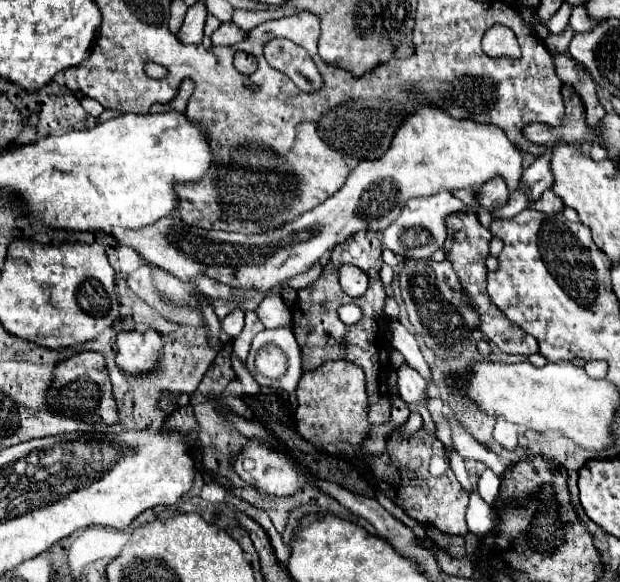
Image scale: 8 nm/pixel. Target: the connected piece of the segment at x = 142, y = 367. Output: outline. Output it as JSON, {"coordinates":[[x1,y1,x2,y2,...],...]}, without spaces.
{"coordinates":[[149,329,147,333,123,331,117,335,117,367,131,377,149,375,163,355,163,337]]}

